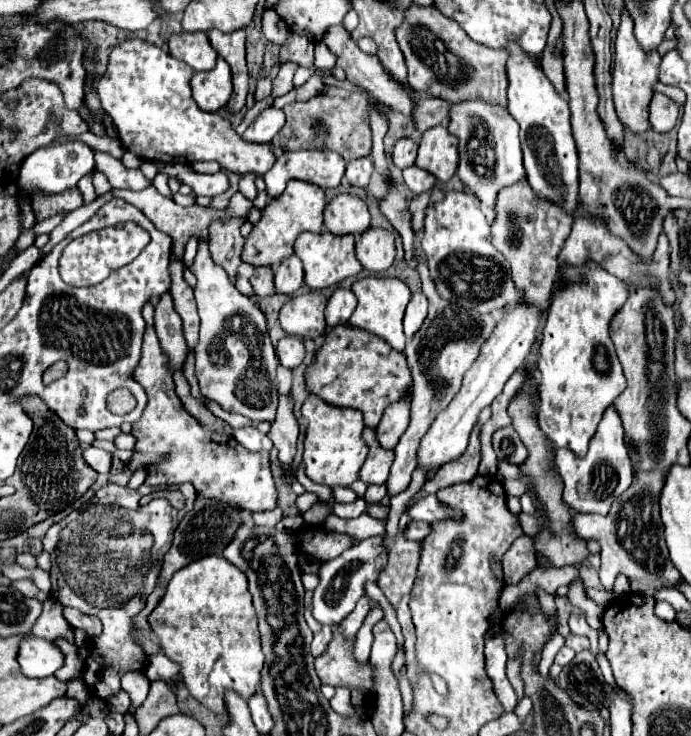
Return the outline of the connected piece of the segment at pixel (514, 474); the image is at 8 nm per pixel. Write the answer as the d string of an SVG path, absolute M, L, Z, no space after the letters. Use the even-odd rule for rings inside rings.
M500 460L497 467L506 479L520 479L523 477L519 467L507 460Z

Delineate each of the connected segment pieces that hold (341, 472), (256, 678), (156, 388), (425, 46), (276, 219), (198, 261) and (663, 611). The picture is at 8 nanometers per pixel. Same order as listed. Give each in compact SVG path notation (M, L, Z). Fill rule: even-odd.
M310 395L302 405L302 415L308 419L304 439L304 469L306 475L328 487L350 487L358 479L358 471L368 455L368 445L362 439L364 413L358 409L342 409L328 405L316 395Z
M204 557L188 567L180 569L168 583L164 597L160 599L158 607L148 617L150 629L160 641L164 655L180 665L180 677L188 687L190 695L198 699L204 707L214 713L228 715L224 693L228 689L236 691L246 701L258 693L260 687L260 671L264 663L264 655L260 651L260 633L258 633L258 617L252 605L252 595L248 591L246 575L234 567L224 557Z
M152 327L144 333L142 359L134 369L134 377L146 389L148 405L144 415L132 425L132 435L138 441L130 469L138 469L144 463L154 463L148 469L146 485L192 483L196 491L206 497L236 503L250 511L266 511L276 507L278 491L270 471L270 455L266 451L248 451L232 437L206 433L198 425L198 421L184 409L176 395L172 373L166 369L166 355L162 353L156 331ZM164 455L168 455L166 461Z
M412 3L412 9L408 9L408 15L404 15L402 27L396 31L396 39L406 59L408 85L414 91L440 97L448 103L482 99L486 103L506 107L508 53L478 45L476 41L468 39L462 27L456 21L444 17L434 5L418 7Z
M292 179L288 183L288 187L284 189L284 193L280 197L270 199L270 203L262 209L262 219L254 225L252 233L248 235L248 239L244 243L242 261L252 263L254 267L260 267L260 265L280 263L282 259L292 255L292 245L302 231L310 231L310 233L322 231L324 205L326 205L324 189L320 189L312 183Z
M198 243L198 255L190 265L198 283L194 297L200 315L200 341L196 345L196 377L202 393L224 411L240 413L250 421L274 421L278 405L276 353L268 337L266 319L260 307L242 295L228 279L228 273L210 257L208 243Z
M656 601L654 607L654 613L660 617L660 619L674 619L674 608L666 601Z

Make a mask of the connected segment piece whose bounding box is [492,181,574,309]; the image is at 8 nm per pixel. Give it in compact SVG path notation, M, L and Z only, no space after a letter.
M528 181L518 183L516 187L508 187L500 191L496 201L496 223L492 225L496 249L510 261L512 277L516 287L524 291L524 299L540 305L542 309L548 303L554 275L556 275L556 253L564 245L570 235L572 217L564 215L560 207L552 207L550 203L540 203Z

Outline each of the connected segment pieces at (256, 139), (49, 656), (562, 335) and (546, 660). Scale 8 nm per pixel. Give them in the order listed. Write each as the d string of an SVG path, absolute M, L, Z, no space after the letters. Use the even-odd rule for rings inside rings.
M266 107L254 119L250 129L244 131L242 139L250 141L250 143L270 143L282 125L284 125L284 111L278 107Z
M26 637L20 643L18 663L26 677L50 677L64 665L64 653L56 643L40 637Z
M586 263L584 267L566 267L562 269L562 277L570 281L566 289L562 289L548 311L548 319L542 327L542 339L538 347L538 371L540 371L540 407L538 407L538 425L548 435L548 439L554 443L554 447L568 447L578 457L582 457L588 451L588 441L592 439L598 421L602 419L602 413L620 391L624 391L624 373L620 367L620 361L614 351L614 343L608 335L610 321L620 311L620 307L628 299L628 285L622 279L616 279L614 275L604 273L604 269L596 267L594 263ZM584 277L588 283L578 285L578 281Z
M556 633L552 639L544 646L542 658L539 663L539 671L543 677L549 677L549 668L553 664L558 651L564 646L565 638Z

